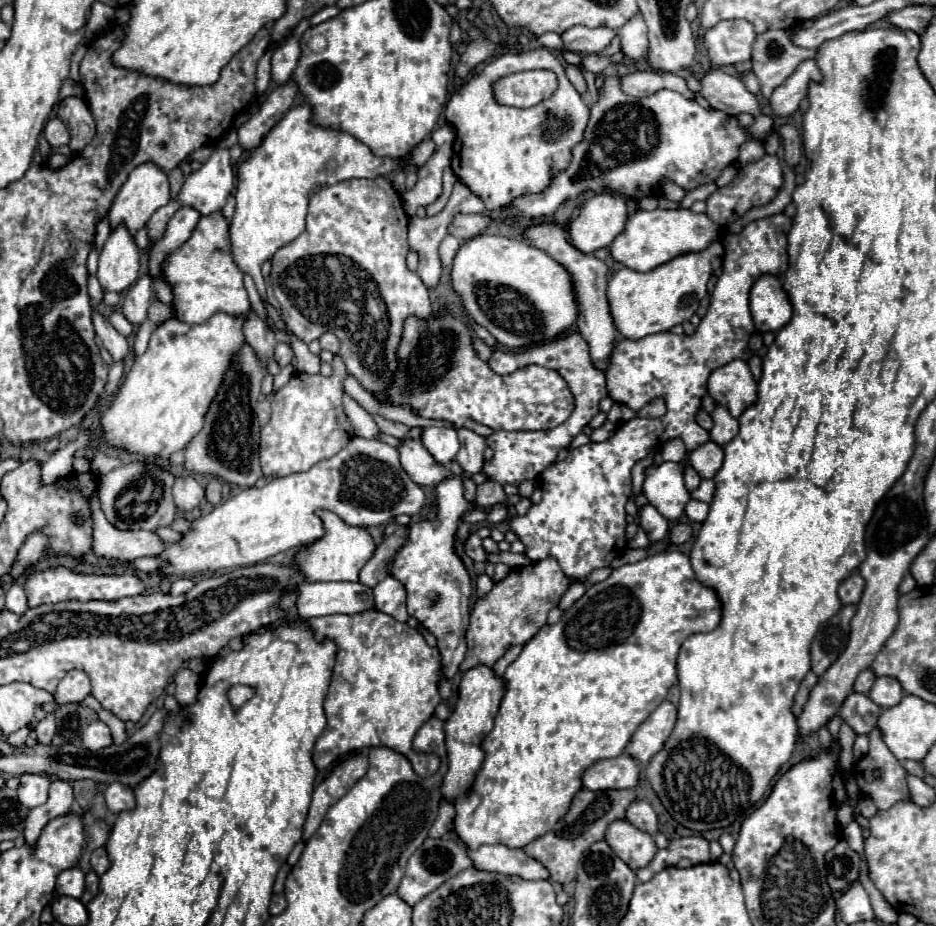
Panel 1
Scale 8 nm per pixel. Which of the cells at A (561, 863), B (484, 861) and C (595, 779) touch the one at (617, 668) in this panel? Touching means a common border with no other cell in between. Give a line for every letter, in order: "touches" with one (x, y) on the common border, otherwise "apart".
A: touches (555, 822)
B: touches (494, 844)
C: touches (596, 762)

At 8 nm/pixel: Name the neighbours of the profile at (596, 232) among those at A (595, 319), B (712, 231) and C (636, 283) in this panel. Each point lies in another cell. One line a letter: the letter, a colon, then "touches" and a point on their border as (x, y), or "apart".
A: touches (574, 245)
B: touches (619, 232)
C: apart

